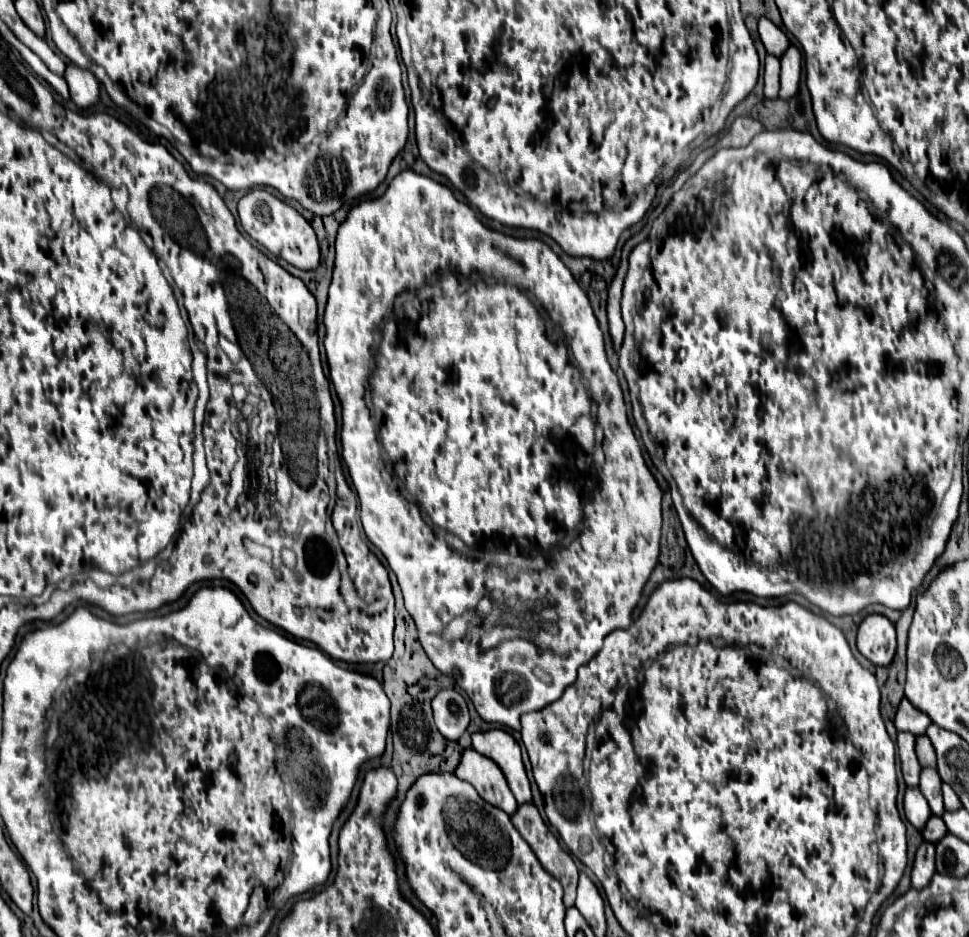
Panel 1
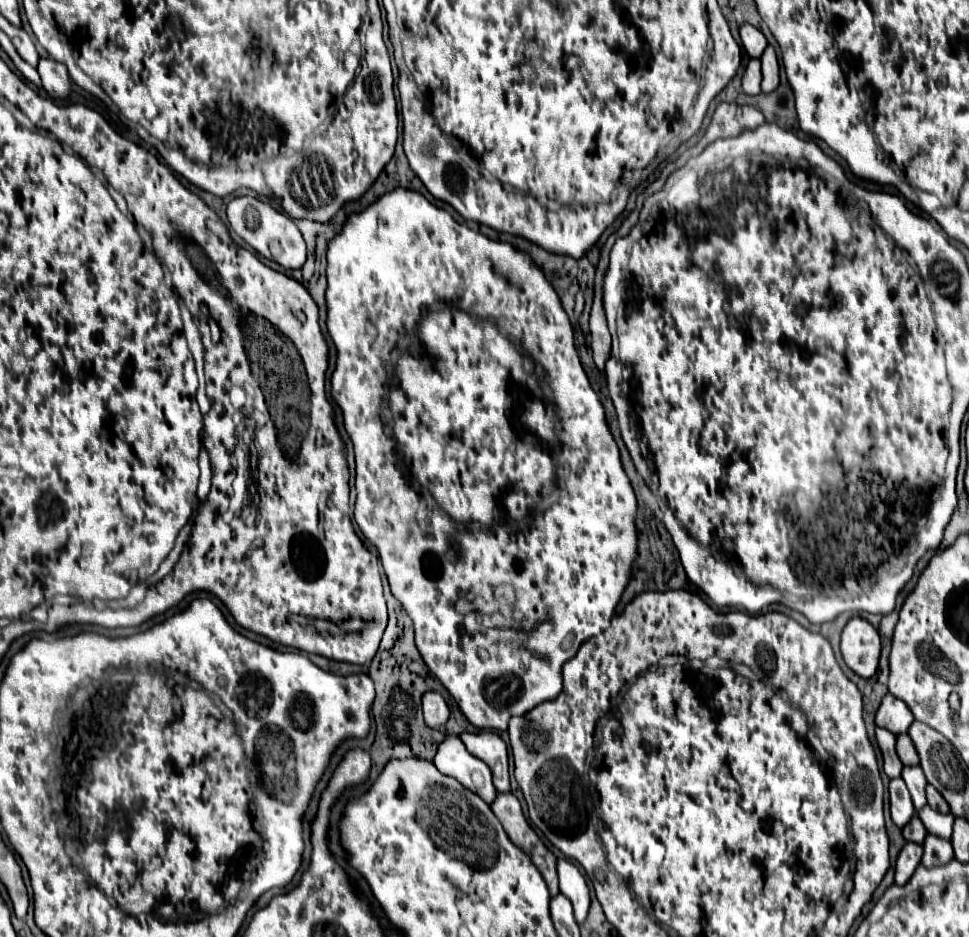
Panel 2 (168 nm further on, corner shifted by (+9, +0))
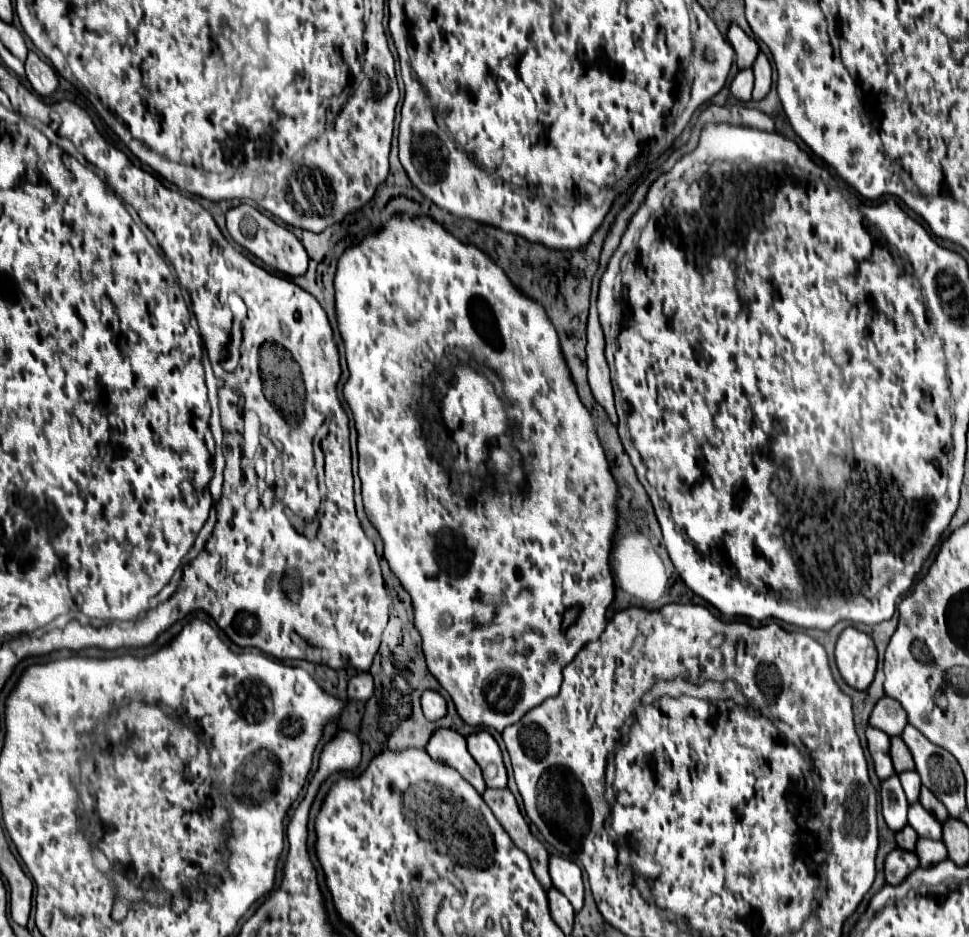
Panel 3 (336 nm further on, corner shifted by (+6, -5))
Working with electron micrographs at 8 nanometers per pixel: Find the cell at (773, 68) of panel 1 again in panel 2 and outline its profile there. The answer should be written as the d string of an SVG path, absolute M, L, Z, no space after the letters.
M752 58L746 66L746 72L744 72L744 78L742 78L742 90L746 94L760 94L760 82L762 82L762 74L760 74L760 60L758 58Z

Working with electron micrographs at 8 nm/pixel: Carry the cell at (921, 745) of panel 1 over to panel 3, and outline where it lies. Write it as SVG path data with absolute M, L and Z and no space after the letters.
M893 737L891 739L891 761L893 761L893 767L895 767L895 773L897 775L903 773L903 771L915 769L913 757L911 757L911 753L905 747L905 743L903 743L901 737Z

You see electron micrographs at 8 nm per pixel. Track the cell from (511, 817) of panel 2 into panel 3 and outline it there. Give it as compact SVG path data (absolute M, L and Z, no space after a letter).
M487 789L483 793L485 803L489 805L489 809L493 811L493 815L497 817L497 821L501 823L501 827L509 833L509 837L513 839L513 843L529 857L531 867L535 877L539 879L539 883L549 889L551 877L547 871L549 865L549 853L547 849L531 835L527 821L523 819L517 801L513 797L513 793L509 789Z

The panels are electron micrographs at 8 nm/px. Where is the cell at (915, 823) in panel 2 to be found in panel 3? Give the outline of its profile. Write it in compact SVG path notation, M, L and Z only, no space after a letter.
M903 827L897 835L895 835L895 839L897 839L897 845L901 847L901 849L905 849L905 851L915 851L915 843L917 843L917 833L913 831L913 827Z

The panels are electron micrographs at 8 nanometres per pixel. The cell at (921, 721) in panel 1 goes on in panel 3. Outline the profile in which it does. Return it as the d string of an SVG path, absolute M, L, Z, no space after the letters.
M881 697L875 709L871 711L869 725L875 729L881 729L889 737L895 737L895 735L901 735L903 727L907 725L907 713L895 699Z

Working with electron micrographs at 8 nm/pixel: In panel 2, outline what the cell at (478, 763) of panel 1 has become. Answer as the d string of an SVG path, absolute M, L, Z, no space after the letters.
M448 736L438 746L434 764L442 774L456 778L468 790L478 794L486 804L492 804L492 800L496 800L498 790L494 788L488 766L480 758L468 754L458 736Z

